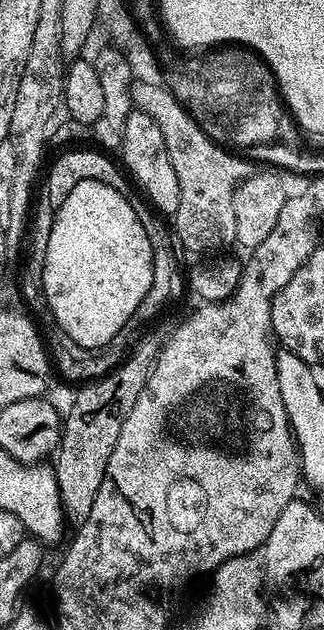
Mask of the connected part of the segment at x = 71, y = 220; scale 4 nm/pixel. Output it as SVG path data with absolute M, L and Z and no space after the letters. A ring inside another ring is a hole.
M94 179L78 183L66 201L56 207L54 227L46 243L42 297L48 300L48 309L56 320L55 328L64 331L82 348L97 350L110 343L146 298L155 279L154 251L147 234L149 226L123 195L121 190Z

